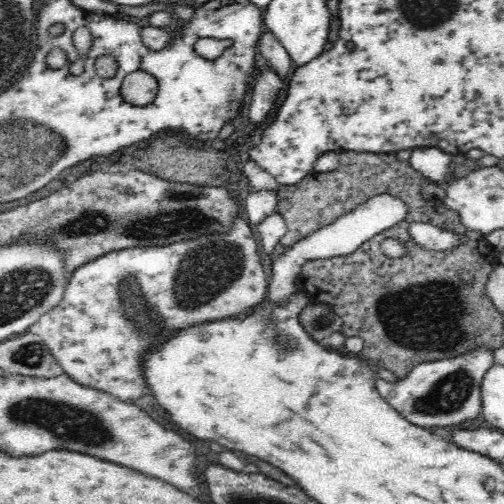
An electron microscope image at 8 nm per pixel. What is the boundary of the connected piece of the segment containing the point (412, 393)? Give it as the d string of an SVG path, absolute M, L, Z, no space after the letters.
M478 347L465 355L423 362L395 382L378 378L375 385L382 398L416 426L432 432L435 428L458 426L478 418L482 412L481 384L486 372L493 366L492 354L490 349Z

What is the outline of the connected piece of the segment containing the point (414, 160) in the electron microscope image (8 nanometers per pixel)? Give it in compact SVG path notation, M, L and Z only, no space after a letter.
M417 147L413 149L409 163L418 175L424 175L427 181L438 182L444 187L452 170L452 157L436 147Z

